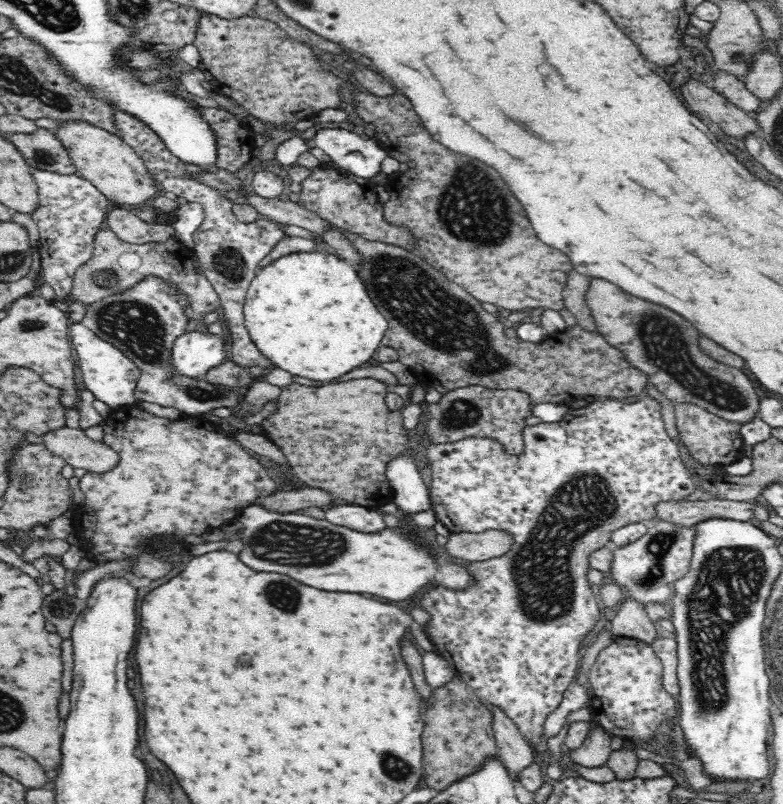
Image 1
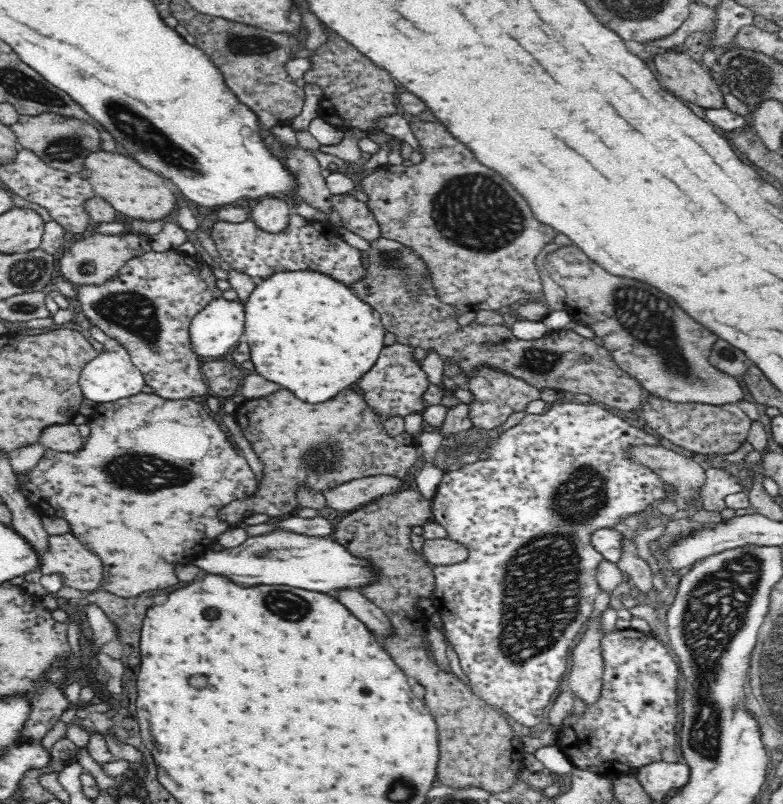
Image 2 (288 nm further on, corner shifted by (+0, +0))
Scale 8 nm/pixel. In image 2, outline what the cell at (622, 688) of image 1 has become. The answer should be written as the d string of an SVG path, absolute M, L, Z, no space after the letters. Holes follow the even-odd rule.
M618 630L602 634L600 642L600 662L602 662L602 696L598 704L582 718L572 718L570 728L560 728L558 746L572 758L574 768L590 770L608 778L618 776L620 772L636 772L642 766L650 764L678 764L676 754L676 690L678 690L678 666L668 648L658 640L652 640L650 634L636 630Z

